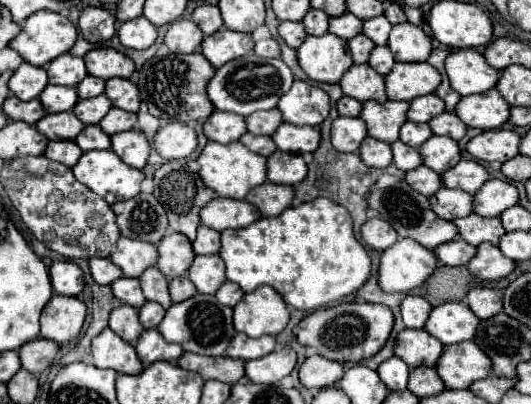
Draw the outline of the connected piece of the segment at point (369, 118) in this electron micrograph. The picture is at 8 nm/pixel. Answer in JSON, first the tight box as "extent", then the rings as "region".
{"extent":[361,100,409,144],"region":[[[369,100],[369,102],[363,102],[361,118],[367,122],[369,136],[391,144],[399,138],[399,128],[407,120],[405,116],[407,110],[409,110],[409,102],[387,100],[379,104],[375,100]]]}

